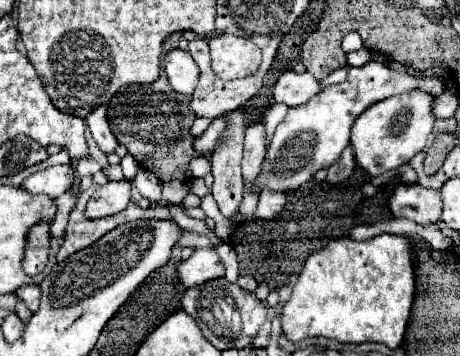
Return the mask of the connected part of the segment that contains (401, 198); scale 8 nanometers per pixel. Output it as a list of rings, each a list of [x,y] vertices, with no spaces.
[[[399,185],[391,199],[389,207],[395,217],[407,217],[419,225],[431,225],[441,221],[441,193],[421,187],[421,185]]]

